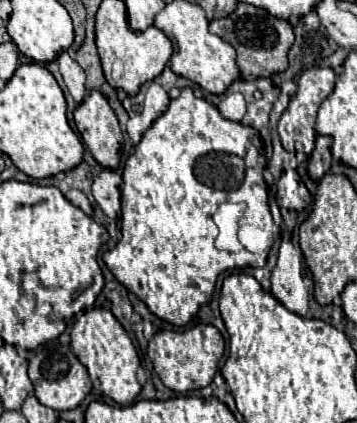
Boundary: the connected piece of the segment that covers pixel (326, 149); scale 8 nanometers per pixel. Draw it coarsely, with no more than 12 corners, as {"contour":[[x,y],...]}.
{"contour":[[316,137],[316,149],[308,163],[314,181],[330,171],[332,139]]}

